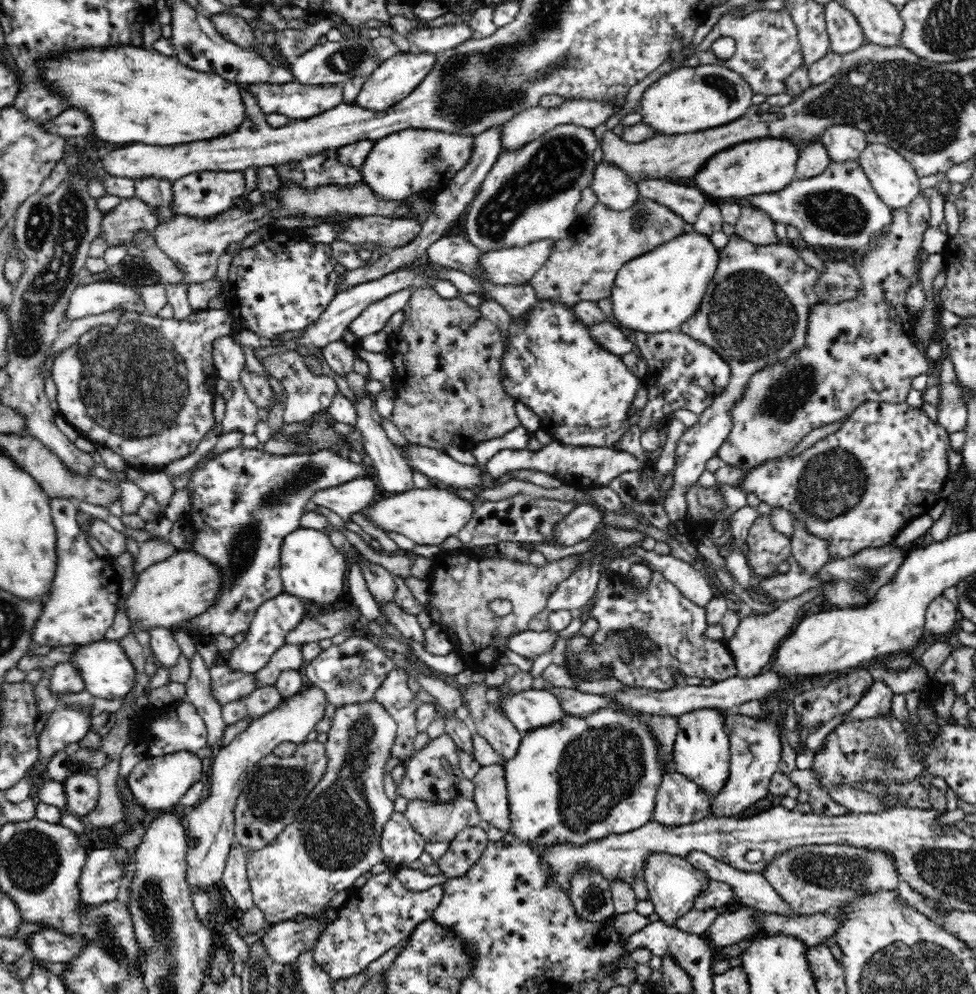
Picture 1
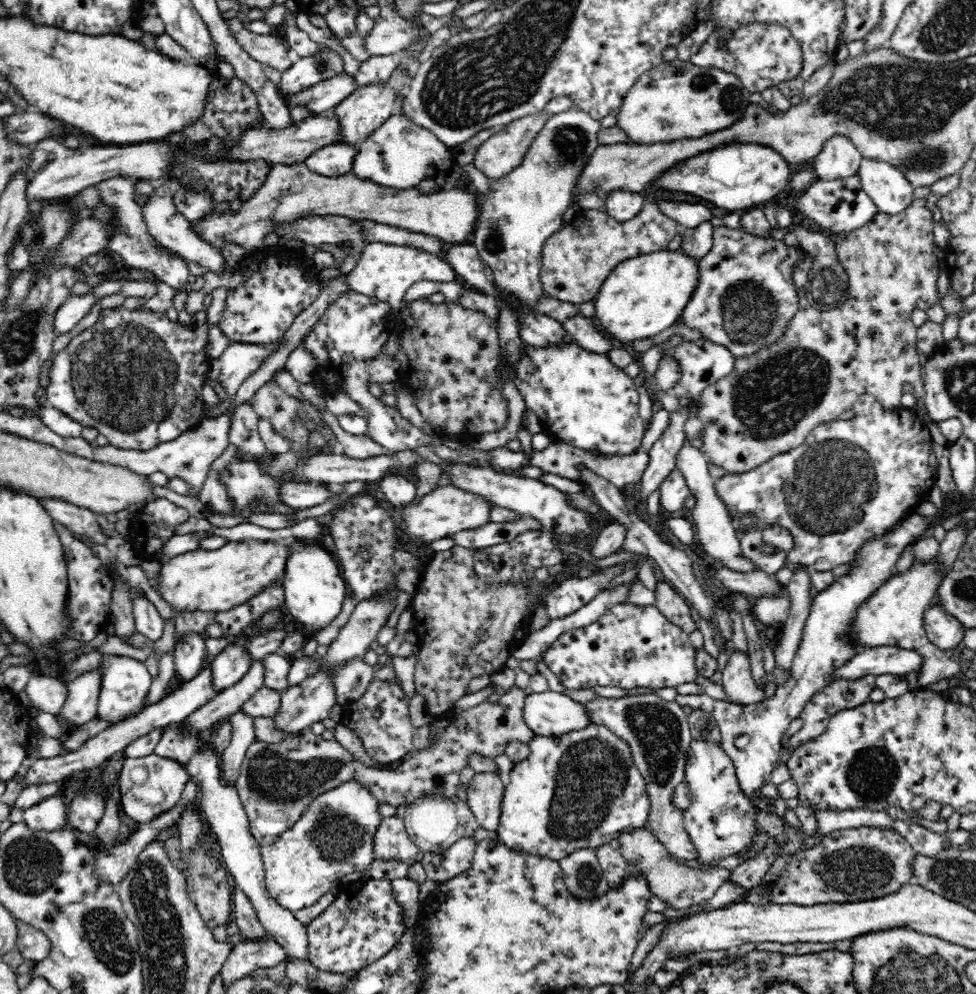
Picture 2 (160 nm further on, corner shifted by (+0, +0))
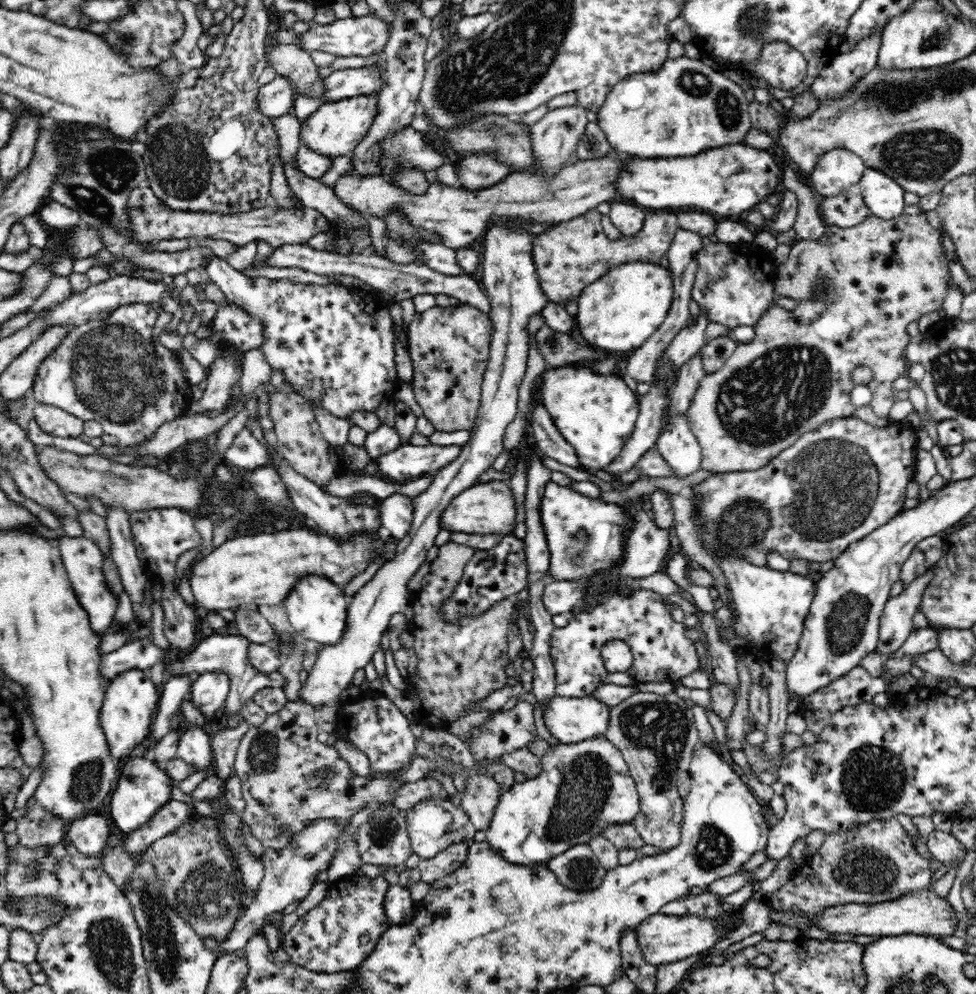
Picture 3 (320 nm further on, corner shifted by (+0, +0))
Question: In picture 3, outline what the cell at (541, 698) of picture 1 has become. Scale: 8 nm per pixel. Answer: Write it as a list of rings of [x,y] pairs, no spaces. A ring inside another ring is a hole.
[[[593,694],[582,698],[555,696],[543,712],[549,733],[561,743],[604,737],[610,728],[611,707]]]

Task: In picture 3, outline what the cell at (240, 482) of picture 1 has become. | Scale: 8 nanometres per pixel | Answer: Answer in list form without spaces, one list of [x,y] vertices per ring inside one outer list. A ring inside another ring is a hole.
[[[408,443],[378,458],[378,474],[392,481],[404,482],[407,478],[434,473],[448,466],[460,453],[462,445],[413,445]]]

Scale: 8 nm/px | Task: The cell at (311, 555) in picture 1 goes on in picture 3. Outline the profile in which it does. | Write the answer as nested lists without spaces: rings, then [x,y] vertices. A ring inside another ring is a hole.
[[[302,578],[302,582],[294,586],[284,604],[289,622],[302,640],[315,642],[321,647],[342,642],[348,626],[349,599],[341,588],[326,578]]]

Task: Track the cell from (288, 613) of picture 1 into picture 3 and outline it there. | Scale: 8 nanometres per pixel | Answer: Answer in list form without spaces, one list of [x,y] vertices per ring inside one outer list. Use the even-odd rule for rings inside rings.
[[[222,672],[204,673],[191,682],[190,703],[208,722],[222,706],[225,706],[229,684],[228,675]]]

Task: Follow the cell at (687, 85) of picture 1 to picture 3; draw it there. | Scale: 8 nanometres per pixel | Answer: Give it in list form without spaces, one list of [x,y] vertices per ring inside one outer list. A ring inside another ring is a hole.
[[[685,55],[668,59],[656,70],[632,74],[614,84],[596,115],[596,124],[612,150],[640,159],[694,157],[705,150],[742,144],[752,130],[745,88],[703,63],[700,58],[692,59]]]

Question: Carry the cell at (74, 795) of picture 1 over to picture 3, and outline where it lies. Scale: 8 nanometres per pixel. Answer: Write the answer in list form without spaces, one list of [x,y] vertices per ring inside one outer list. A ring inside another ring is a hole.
[[[96,812],[74,821],[66,828],[66,833],[69,841],[84,857],[102,858],[108,846],[110,826],[104,814]]]

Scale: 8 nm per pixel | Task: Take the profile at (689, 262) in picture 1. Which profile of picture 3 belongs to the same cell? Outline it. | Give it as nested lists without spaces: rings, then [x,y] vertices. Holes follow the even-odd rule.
[[[634,261],[611,268],[602,278],[590,282],[576,298],[574,337],[605,351],[632,352],[654,334],[666,318],[672,302],[669,269],[658,264]]]

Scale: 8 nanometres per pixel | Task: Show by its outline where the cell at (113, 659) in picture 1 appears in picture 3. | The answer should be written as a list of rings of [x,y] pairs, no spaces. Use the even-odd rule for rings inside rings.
[[[127,670],[117,674],[105,692],[100,721],[111,756],[118,759],[121,766],[131,758],[132,750],[150,736],[160,698],[157,687],[150,679],[148,671]]]

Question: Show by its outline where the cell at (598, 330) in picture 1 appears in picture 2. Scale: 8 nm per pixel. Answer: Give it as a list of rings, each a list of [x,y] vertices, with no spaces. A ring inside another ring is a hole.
[[[580,314],[570,316],[560,323],[569,338],[584,350],[604,355],[613,348],[612,346],[615,346],[614,342],[610,341],[610,338],[598,329],[593,318],[586,318]]]

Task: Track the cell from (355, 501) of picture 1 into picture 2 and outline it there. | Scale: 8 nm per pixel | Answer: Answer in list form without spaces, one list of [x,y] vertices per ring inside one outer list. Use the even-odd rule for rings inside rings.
[[[282,480],[278,484],[278,499],[280,502],[295,509],[310,508],[326,502],[334,491],[318,487],[312,483],[297,483],[294,480]]]

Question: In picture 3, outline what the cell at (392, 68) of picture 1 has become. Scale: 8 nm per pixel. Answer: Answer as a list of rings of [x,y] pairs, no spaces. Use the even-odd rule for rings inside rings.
[[[379,95],[358,96],[337,102],[322,103],[321,106],[301,122],[299,140],[301,144],[325,158],[349,156],[356,146],[366,137],[377,114]]]

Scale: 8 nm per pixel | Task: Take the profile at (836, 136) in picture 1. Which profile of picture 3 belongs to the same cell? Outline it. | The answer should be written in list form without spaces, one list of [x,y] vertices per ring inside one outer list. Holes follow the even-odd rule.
[[[846,149],[825,152],[818,160],[810,186],[819,198],[830,198],[855,189],[867,167],[862,158]]]

